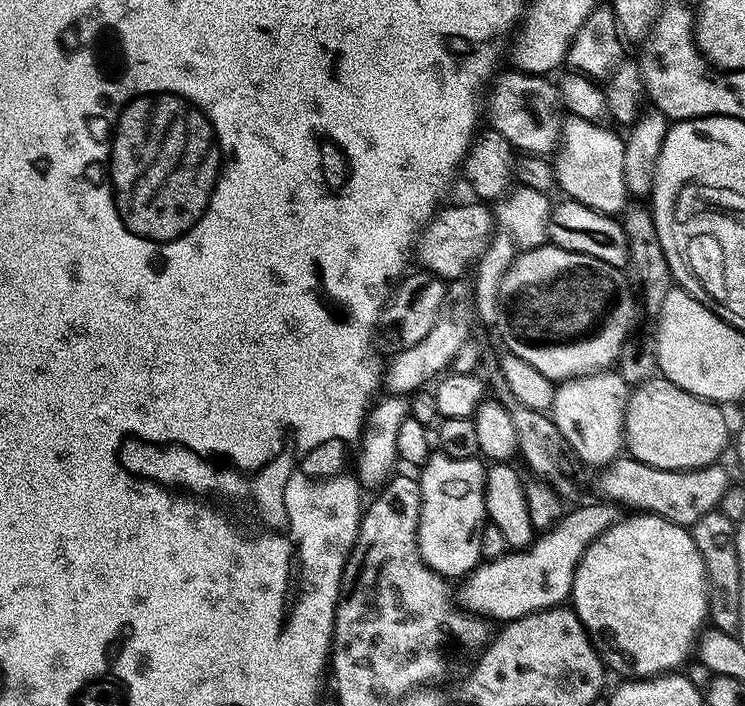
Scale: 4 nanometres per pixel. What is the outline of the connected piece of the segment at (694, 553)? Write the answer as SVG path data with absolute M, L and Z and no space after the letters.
M628 515L609 526L582 554L574 574L570 604L589 633L608 636L614 651L629 656L628 668L633 677L672 674L679 664L687 662L688 655L693 655L696 641L709 619L708 577L689 529L661 516Z

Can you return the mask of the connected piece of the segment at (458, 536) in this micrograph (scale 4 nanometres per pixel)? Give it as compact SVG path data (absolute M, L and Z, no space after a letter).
M443 454L429 455L419 469L420 513L416 545L426 566L434 569L439 576L463 578L481 563L484 524L486 528L485 471L485 461L475 455L452 458Z

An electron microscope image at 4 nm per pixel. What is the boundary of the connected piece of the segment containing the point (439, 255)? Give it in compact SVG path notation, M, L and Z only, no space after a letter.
M484 202L460 204L457 208L441 207L428 225L420 231L414 249L415 259L420 259L419 267L425 272L439 276L445 282L461 279L464 271L471 269L482 259L492 244L496 230L493 209Z

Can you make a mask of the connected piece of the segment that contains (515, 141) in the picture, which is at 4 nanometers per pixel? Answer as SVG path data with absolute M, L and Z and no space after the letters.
M511 70L495 77L486 96L486 120L490 128L502 134L517 153L547 157L560 142L562 88L548 74Z

